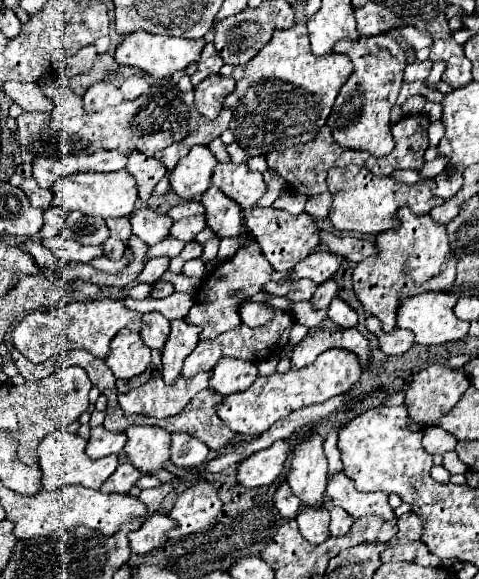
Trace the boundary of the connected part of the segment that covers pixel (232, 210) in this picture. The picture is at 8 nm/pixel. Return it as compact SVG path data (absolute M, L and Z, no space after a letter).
M214 185L202 195L202 205L206 207L206 217L208 217L208 227L216 233L218 239L222 237L232 237L232 233L240 233L240 247L248 243L250 233L242 233L244 229L244 219L242 219L242 209L236 201L228 199L220 189Z

